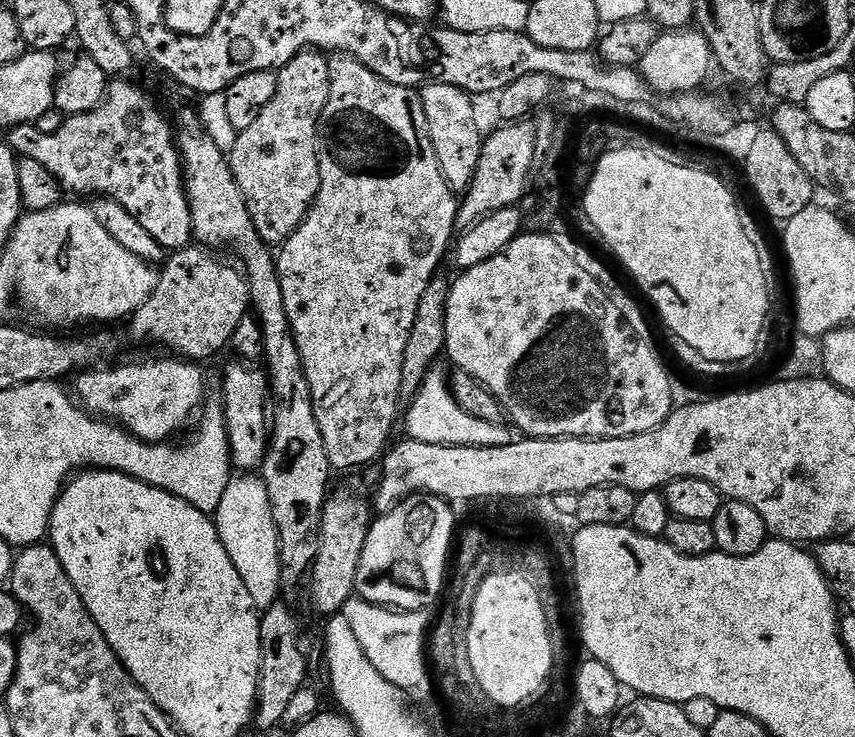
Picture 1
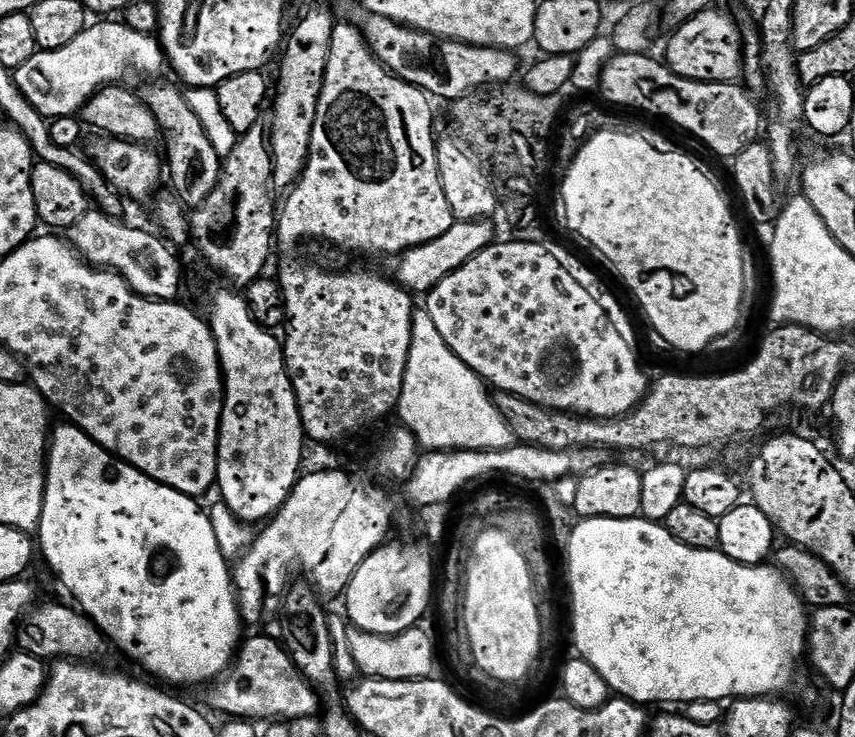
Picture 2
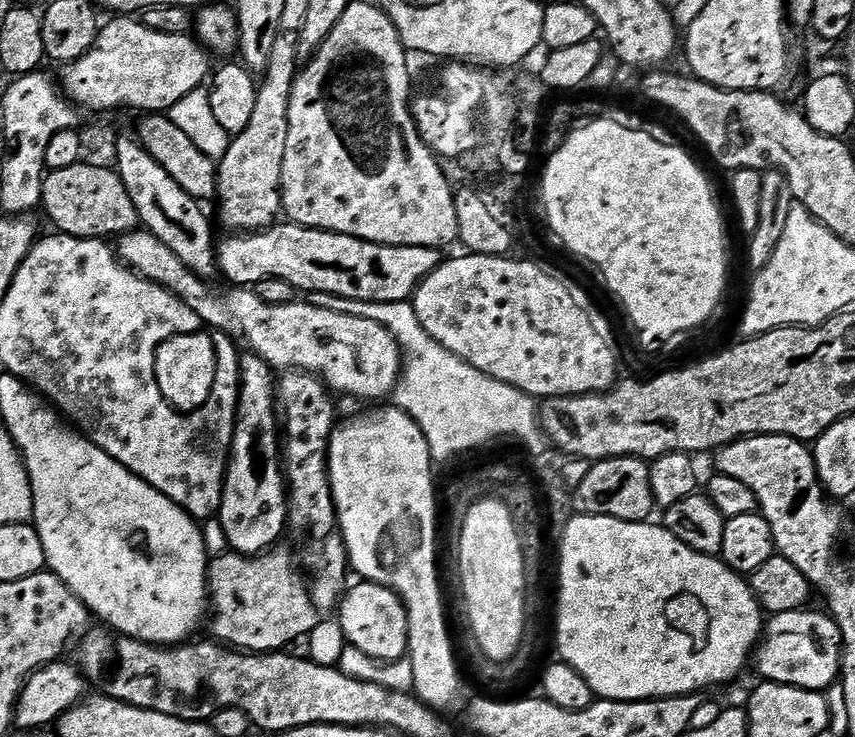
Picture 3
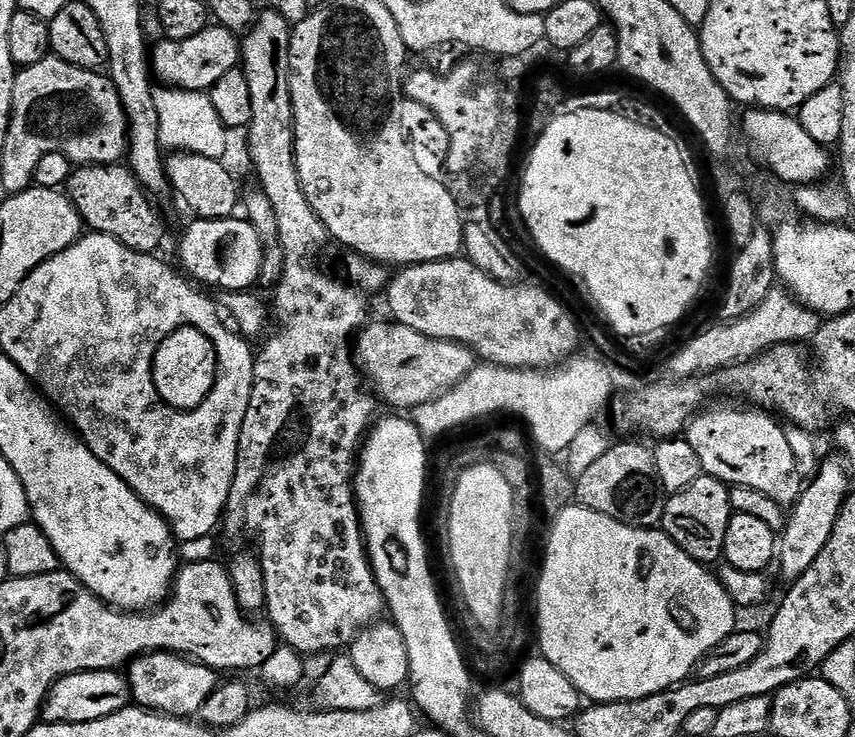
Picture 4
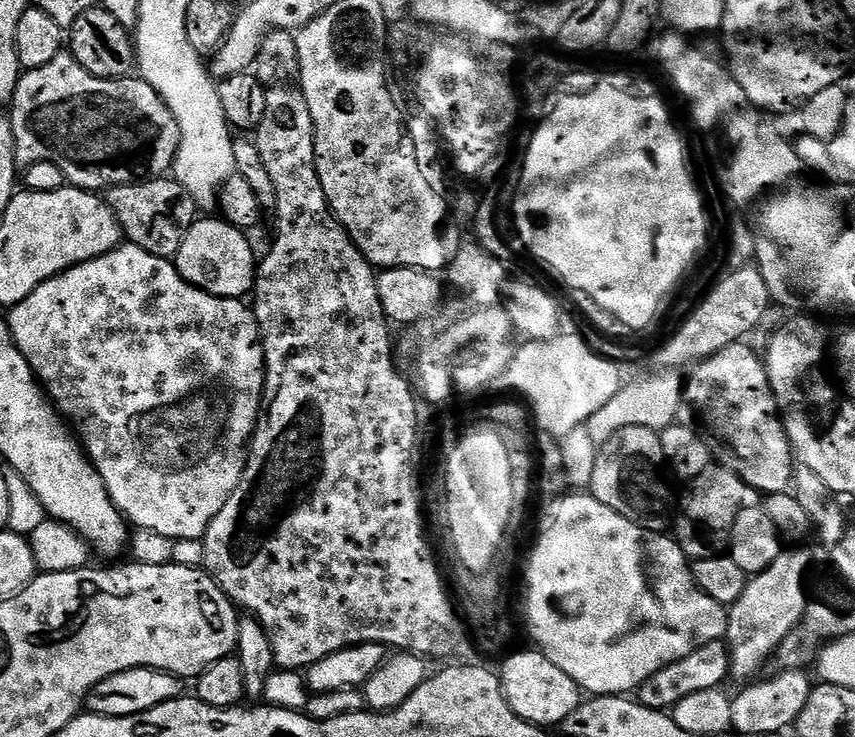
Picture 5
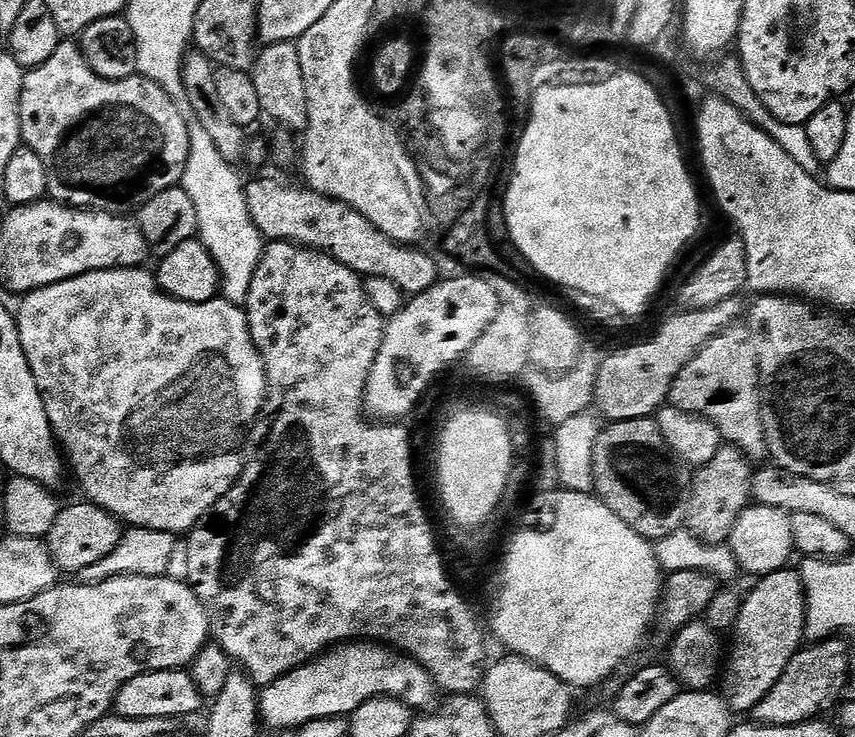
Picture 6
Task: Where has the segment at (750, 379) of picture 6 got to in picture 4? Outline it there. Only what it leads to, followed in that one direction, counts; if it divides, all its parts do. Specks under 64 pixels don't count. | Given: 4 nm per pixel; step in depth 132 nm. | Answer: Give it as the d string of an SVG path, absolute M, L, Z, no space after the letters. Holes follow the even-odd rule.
M716 408L708 411L693 416L686 429L686 439L698 453L703 475L718 478L729 486L737 484L762 490L766 498L774 498L781 508L791 509L800 499L802 477L781 421L764 410L739 412L736 408Z

